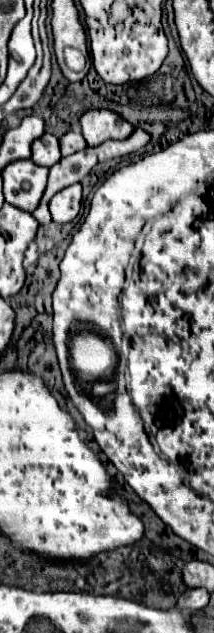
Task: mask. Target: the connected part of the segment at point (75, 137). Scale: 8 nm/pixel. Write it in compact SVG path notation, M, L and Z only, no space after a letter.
M67 132L61 138L61 154L63 156L71 156L71 154L83 150L85 146L87 146L87 142L83 140L83 136L79 132Z

